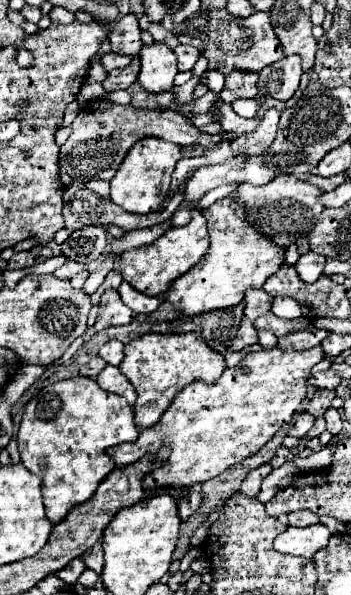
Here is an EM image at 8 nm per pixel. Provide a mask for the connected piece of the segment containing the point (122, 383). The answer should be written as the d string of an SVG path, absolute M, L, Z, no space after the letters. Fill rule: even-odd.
M106 365L106 369L98 373L96 381L98 381L98 385L100 385L102 389L106 389L106 391L110 391L110 393L116 393L116 395L122 395L122 397L128 401L128 405L134 405L134 401L136 401L136 391L132 389L132 383L120 373L118 367Z

